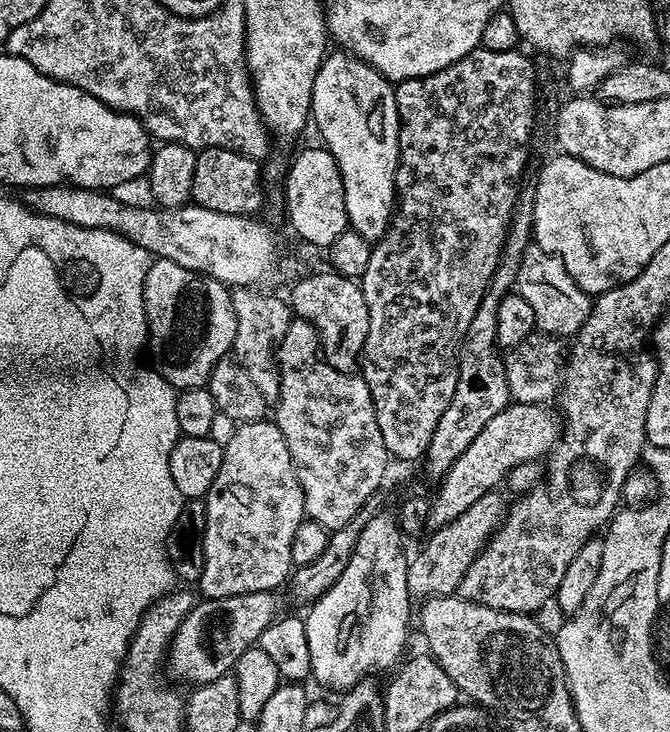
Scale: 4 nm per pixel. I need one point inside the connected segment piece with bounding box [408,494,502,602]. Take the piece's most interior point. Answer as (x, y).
(438, 569)

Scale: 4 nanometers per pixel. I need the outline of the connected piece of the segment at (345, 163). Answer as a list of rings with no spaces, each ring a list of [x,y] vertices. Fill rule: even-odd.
[[[336,50],[333,56],[332,53],[325,55],[320,73],[314,78],[310,120],[314,128],[316,124],[321,138],[324,139],[321,140],[323,147],[331,152],[340,167],[351,231],[357,232],[369,242],[383,240],[398,203],[396,167],[400,165],[400,115],[393,81],[387,80],[377,68],[372,68],[367,62],[347,51]]]

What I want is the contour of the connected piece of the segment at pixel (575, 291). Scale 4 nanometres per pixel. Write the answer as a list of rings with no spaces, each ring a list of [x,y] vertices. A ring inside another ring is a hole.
[[[530,246],[524,252],[516,275],[516,288],[520,296],[530,302],[531,308],[534,309],[536,327],[546,336],[575,337],[592,309],[593,297],[580,288],[574,278],[570,278],[567,266],[557,256],[551,256],[535,246]]]

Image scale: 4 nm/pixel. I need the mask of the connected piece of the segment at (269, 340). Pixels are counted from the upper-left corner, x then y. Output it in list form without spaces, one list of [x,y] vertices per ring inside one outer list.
[[[251,287],[231,289],[232,309],[236,315],[236,337],[232,343],[232,352],[250,374],[250,382],[258,386],[262,398],[272,406],[280,396],[277,345],[294,319],[294,313],[291,303],[285,297],[283,300],[280,296],[266,296],[254,291],[258,290]]]

